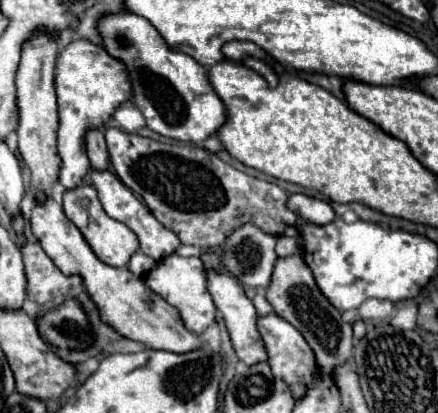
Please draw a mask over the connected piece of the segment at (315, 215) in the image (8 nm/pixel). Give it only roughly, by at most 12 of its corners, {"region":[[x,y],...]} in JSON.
{"region":[[291,193],[287,207],[305,221],[325,225],[335,213],[327,201]]}

